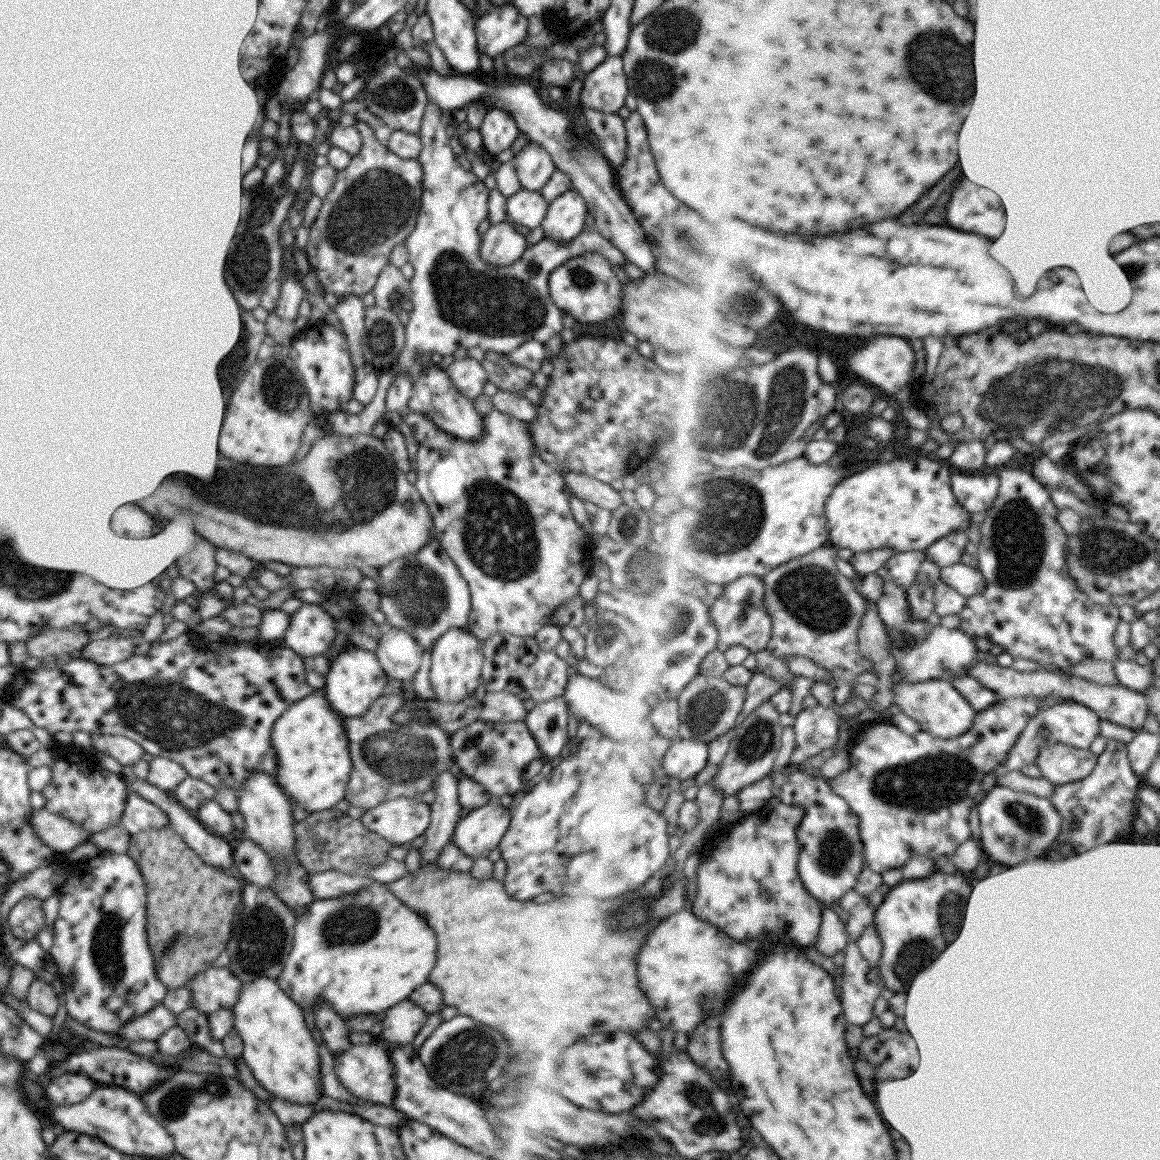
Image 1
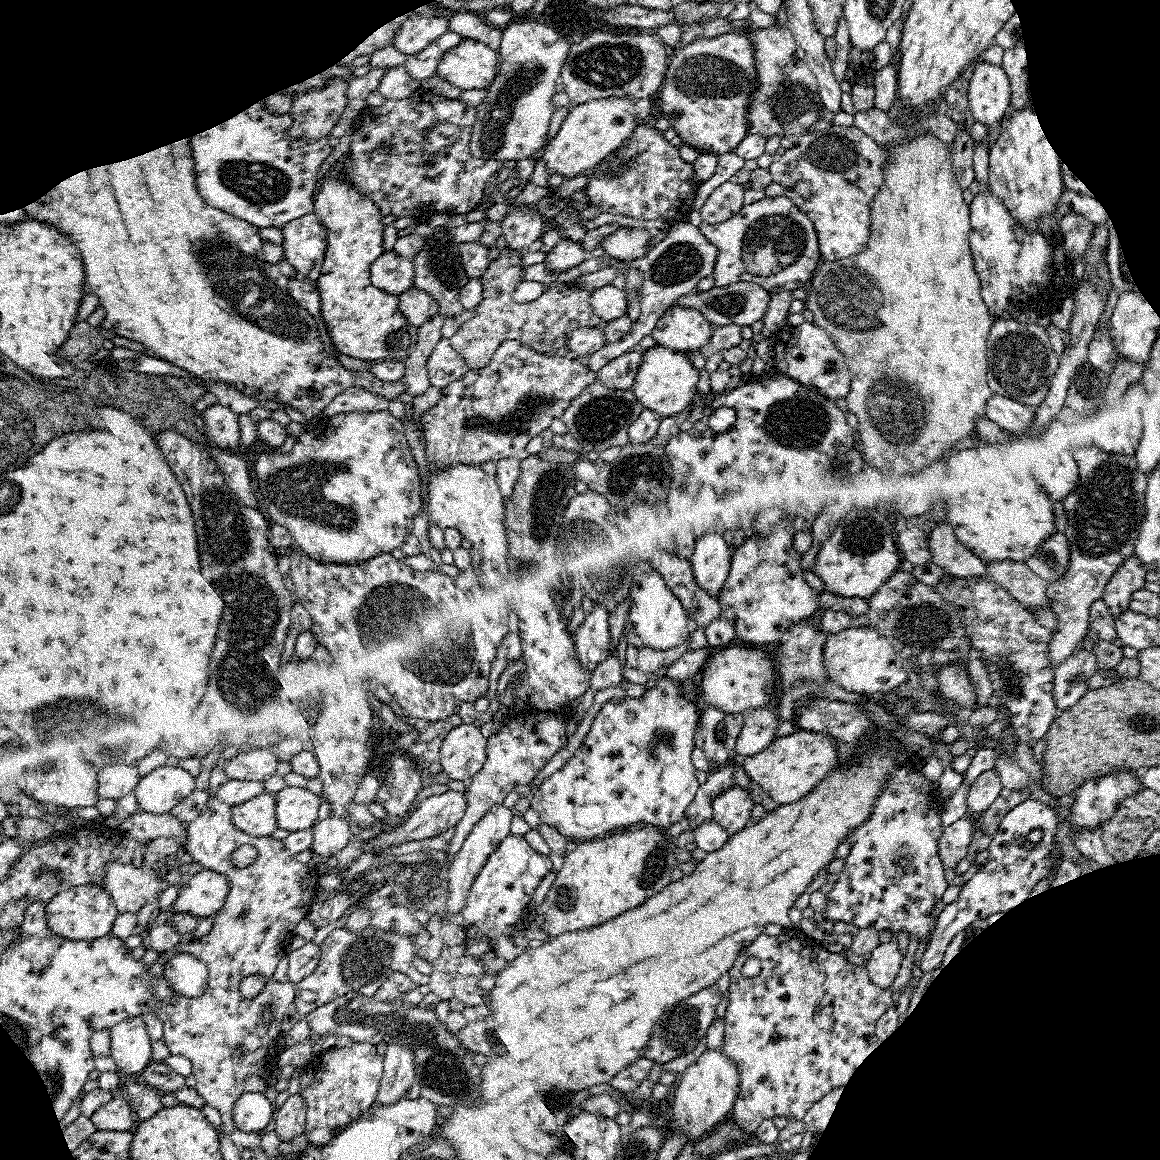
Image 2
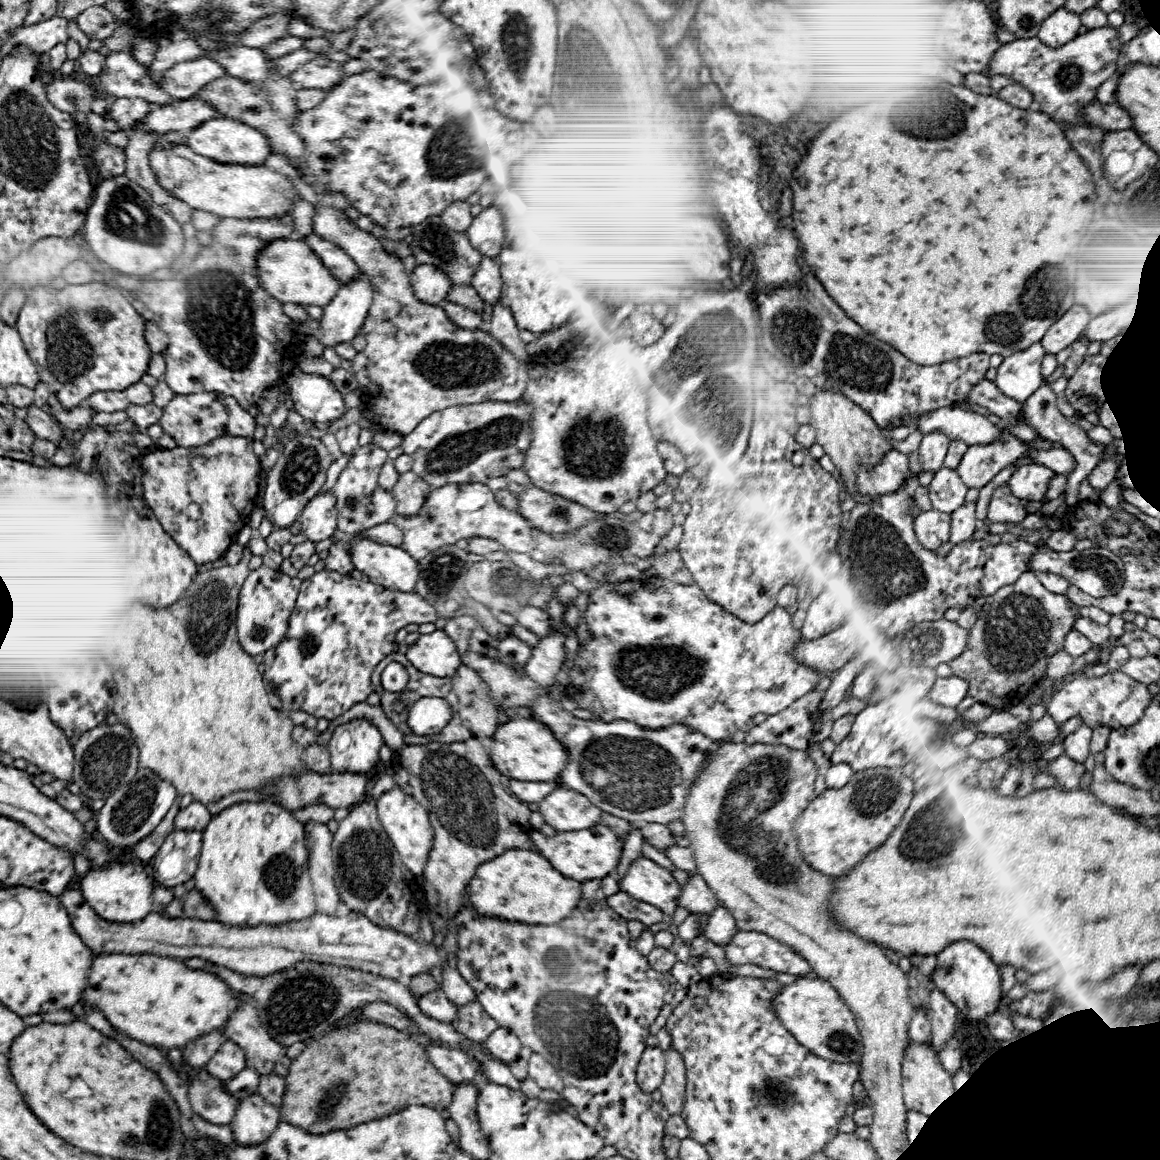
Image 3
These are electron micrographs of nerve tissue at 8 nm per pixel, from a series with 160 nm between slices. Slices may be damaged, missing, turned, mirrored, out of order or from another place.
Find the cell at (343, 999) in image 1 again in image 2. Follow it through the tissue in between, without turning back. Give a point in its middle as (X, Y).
(1001, 512)

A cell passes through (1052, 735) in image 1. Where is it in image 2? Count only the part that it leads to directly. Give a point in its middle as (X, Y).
(470, 65)

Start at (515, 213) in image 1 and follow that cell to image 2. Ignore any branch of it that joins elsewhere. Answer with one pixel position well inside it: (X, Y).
(296, 810)

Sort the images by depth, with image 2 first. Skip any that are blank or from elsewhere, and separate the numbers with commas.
2, 3, 1

